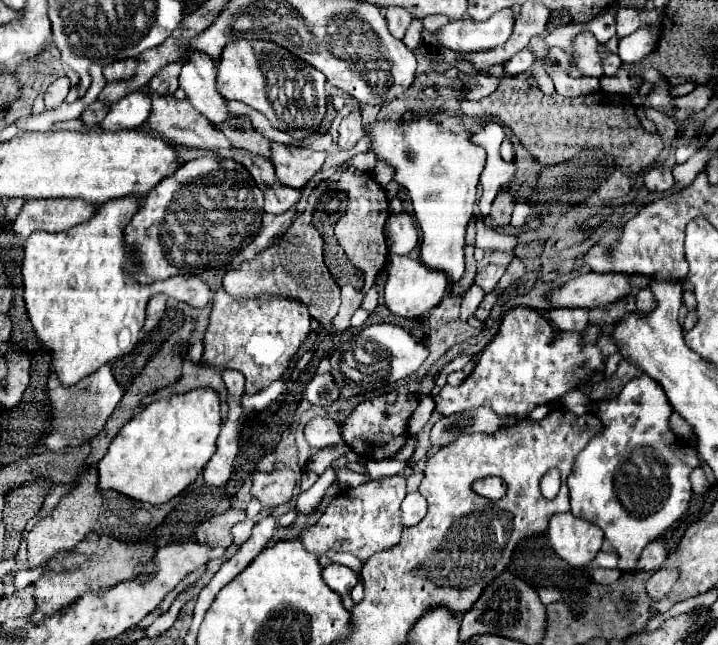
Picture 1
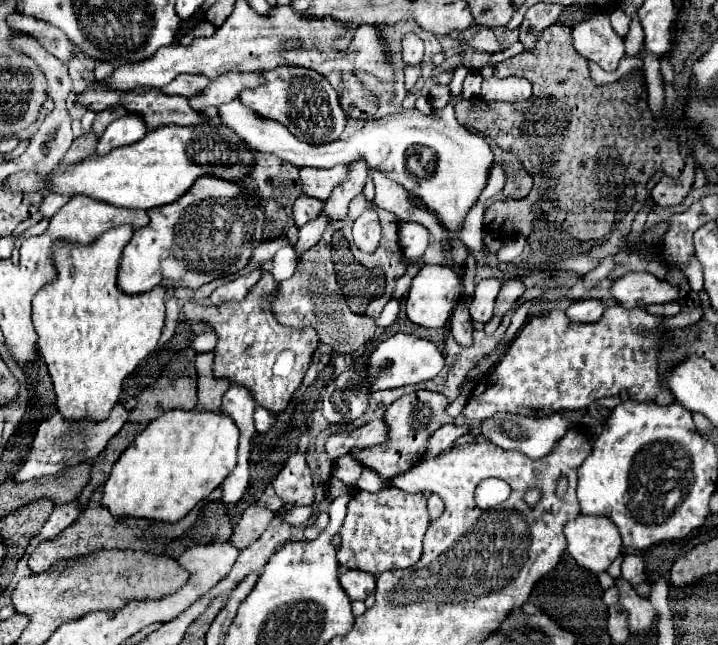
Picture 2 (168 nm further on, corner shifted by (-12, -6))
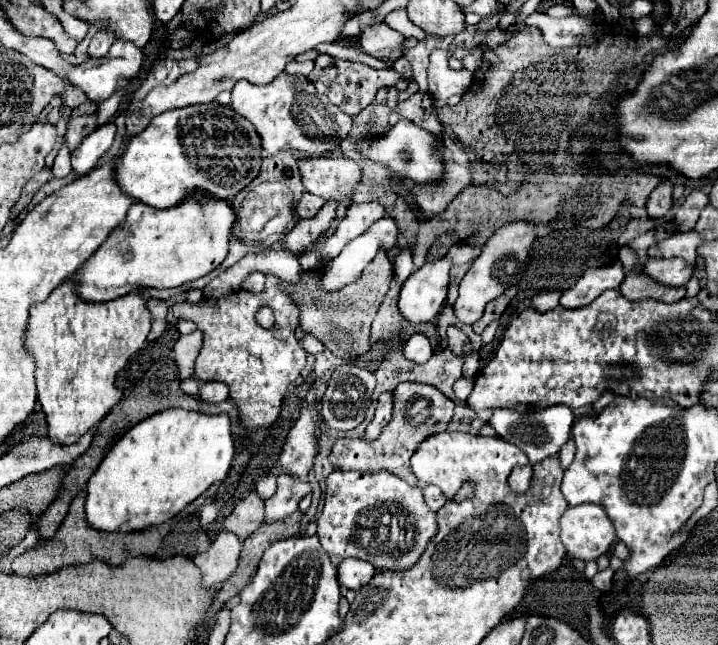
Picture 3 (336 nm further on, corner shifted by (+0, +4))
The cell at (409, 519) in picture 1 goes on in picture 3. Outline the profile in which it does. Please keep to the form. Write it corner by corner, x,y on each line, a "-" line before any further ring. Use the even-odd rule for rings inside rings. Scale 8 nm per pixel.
426,485
426,487
424,487
424,503
426,503
432,511
438,511
438,509
446,503
446,497
444,497
444,493
442,493
436,485

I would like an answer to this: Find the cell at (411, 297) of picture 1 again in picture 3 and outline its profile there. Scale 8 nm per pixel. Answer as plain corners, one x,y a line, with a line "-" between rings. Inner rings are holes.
458,243
458,245
454,245
454,247
450,249
450,255
448,255
448,257
436,259
436,261
428,261
428,263
424,263
418,271
414,271
414,273
406,279
406,283
402,285
402,289
400,289
398,307
400,307
400,313
402,313
404,319
408,319
410,323
426,323
426,321
432,321
432,319
438,315
438,311
442,309
442,305
444,305
444,301
446,301
448,283
450,283
450,279
448,279
448,269
450,269
452,263
456,263
456,253
458,253
456,249
458,249
458,251
482,251
482,247
470,247
470,245

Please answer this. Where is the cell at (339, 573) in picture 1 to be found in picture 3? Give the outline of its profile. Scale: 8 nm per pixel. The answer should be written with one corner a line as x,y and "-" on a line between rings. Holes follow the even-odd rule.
344,559
338,565
338,581
344,589
354,589
358,591
362,585
366,585
376,569
368,565
366,561
356,561
356,559

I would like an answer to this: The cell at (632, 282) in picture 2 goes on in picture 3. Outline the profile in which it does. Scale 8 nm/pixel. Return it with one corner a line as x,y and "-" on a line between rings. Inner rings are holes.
648,259
642,273
664,285
680,287
692,277
694,267
682,259

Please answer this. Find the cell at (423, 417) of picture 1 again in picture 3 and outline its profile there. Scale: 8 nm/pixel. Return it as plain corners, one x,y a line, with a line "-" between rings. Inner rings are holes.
464,377
458,379
456,385
454,385
454,395
456,395
460,401
466,401
468,395
470,395
470,391
472,391
472,385
474,385
472,379
464,379

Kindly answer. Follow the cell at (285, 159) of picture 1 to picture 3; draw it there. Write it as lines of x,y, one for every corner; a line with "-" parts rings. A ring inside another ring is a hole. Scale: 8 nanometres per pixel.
346,157
298,159
298,169
308,193
346,203
352,203
350,193
356,191
356,183
362,177
358,163

